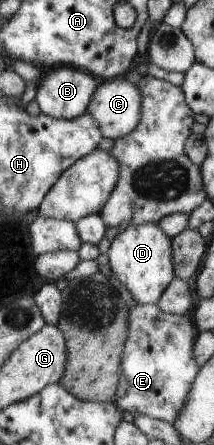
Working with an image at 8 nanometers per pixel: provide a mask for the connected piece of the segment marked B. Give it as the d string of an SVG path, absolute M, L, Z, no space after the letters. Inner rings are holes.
M53 67L41 75L35 99L45 115L61 120L75 119L87 111L98 83L87 71Z

